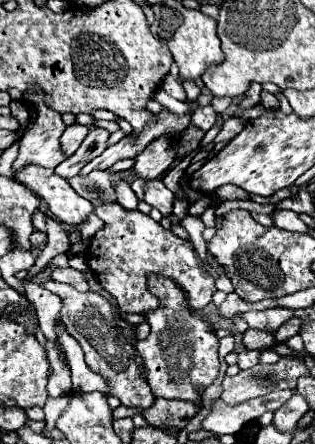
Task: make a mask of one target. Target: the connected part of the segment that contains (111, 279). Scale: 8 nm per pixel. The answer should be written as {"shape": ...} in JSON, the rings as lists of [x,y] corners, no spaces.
{"shape":[[[117,203],[97,207],[97,215],[105,221],[105,227],[91,239],[85,257],[101,287],[111,291],[123,313],[147,313],[159,307],[159,301],[147,289],[147,273],[173,279],[185,291],[193,311],[203,309],[211,301],[211,295],[217,291],[215,279],[201,263],[193,243],[179,239],[171,229],[163,229],[141,211],[123,211]]]}

